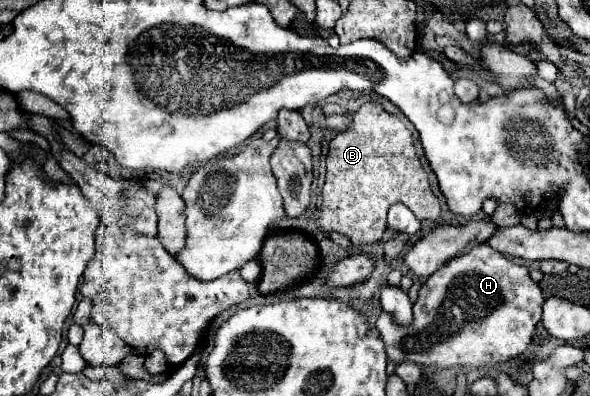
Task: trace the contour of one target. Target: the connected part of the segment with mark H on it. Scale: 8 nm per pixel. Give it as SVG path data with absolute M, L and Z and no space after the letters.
M476 245L472 251L468 251L466 255L460 255L460 257L454 257L452 261L444 263L444 267L440 267L440 271L436 271L418 291L418 299L414 303L414 323L410 327L400 327L396 323L392 323L390 319L386 323L380 323L380 317L376 321L376 329L386 345L386 353L388 353L388 359L390 361L396 361L396 363L402 363L402 361L412 361L412 363L418 363L418 365L438 365L438 367L452 367L452 365L462 365L462 367L494 367L498 363L504 363L504 361L512 361L516 357L520 357L530 341L532 341L532 333L534 333L534 327L536 323L540 321L542 317L542 305L544 305L544 297L542 297L542 289L538 287L538 283L534 283L530 279L530 273L526 267L514 263L512 259L500 255L498 251L494 251L490 245Z

